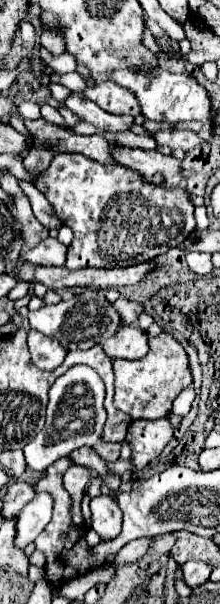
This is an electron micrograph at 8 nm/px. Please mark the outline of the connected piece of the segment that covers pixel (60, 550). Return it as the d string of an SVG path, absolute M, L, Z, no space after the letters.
M67 457L59 459L53 467L47 469L47 475L35 485L35 491L39 493L41 489L53 493L55 497L55 513L53 513L53 519L49 521L49 525L43 529L43 533L39 535L39 551L43 551L47 555L47 565L45 565L45 575L47 575L47 581L53 585L53 587L59 587L61 583L65 581L71 581L83 573L89 573L89 563L91 563L91 547L87 545L85 541L85 533L87 533L87 527L81 525L81 527L75 527L71 523L71 497L69 493L63 489L63 483L61 483L61 477L63 473L67 471L67 467L71 465L71 461Z

